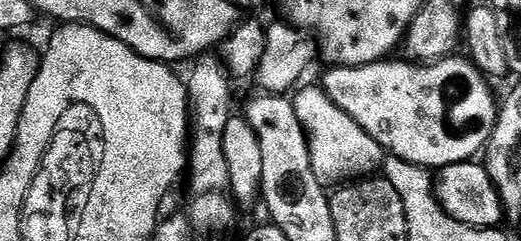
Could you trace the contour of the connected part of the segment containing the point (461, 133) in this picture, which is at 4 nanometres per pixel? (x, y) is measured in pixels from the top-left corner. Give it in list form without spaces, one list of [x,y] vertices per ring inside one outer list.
[[[465,56],[428,64],[393,61],[330,67],[321,87],[333,104],[392,157],[428,170],[476,159],[488,147],[499,113],[486,75]]]

